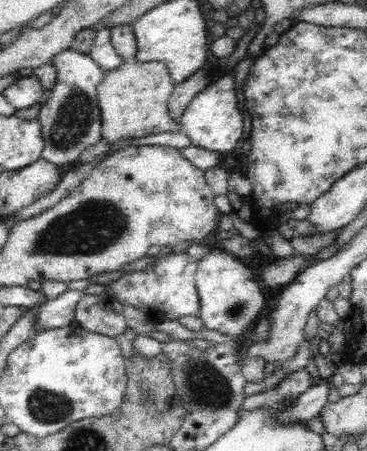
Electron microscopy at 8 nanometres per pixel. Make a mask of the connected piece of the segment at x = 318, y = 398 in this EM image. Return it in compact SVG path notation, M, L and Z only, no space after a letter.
M321 379L317 385L311 385L307 391L299 394L296 400L277 417L279 423L299 423L309 421L316 417L321 408L326 404L329 395L327 380Z

